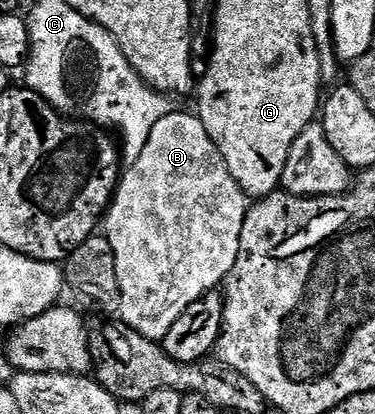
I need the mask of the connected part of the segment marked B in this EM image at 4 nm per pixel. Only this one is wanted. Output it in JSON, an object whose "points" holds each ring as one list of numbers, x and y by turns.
{"points":[[170,112,167,116,163,116,163,120,159,120,159,124,155,124,155,128,151,128,151,136,147,136,147,144,143,148,143,152,139,152,139,156,132,159,128,163,127,169,122,173,121,181,117,184,117,193,113,195,113,200,103,218,104,237,108,238,111,248,115,252,117,279,121,289,119,317,122,319,120,318,120,321,128,329,139,332,145,338,150,338,153,342,161,342,167,336,167,332,170,332,172,325,193,304,209,291,216,291,224,283,225,277,231,272,231,268,239,256,239,236,243,236,243,220,247,216,250,205,250,199,239,188,235,176,231,176,215,140,211,140,207,128,203,128,201,119,197,117,196,113]]}

